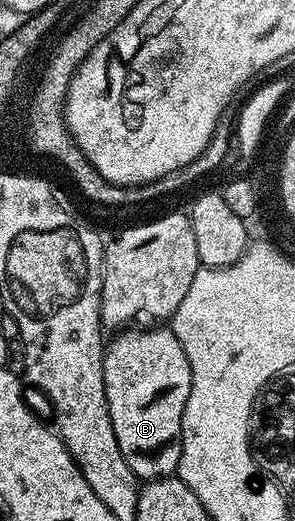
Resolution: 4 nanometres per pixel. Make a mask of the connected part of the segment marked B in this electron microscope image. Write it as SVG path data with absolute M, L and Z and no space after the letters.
M126 328L115 333L105 347L102 363L104 364L104 396L108 400L108 416L112 416L112 432L116 432L116 444L128 460L128 468L139 480L169 478L177 471L180 452L182 451L182 413L188 400L192 384L188 356L175 336L173 329L134 330Z

